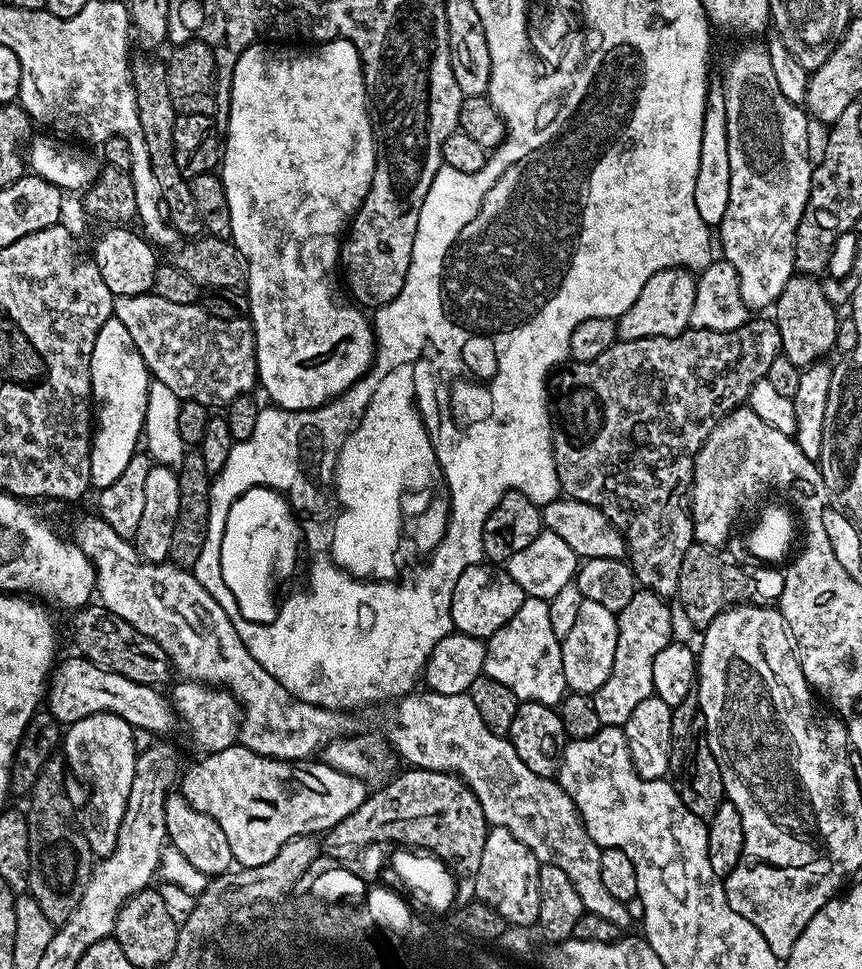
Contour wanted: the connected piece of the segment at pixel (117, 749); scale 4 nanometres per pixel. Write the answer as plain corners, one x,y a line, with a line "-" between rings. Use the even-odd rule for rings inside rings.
109,712
90,714
90,718
82,718
78,722
67,725
62,736
62,755
71,769
76,768
90,789
88,802
82,809
82,827
86,842
90,842
93,857
110,856
118,846
118,834
122,830
122,820
126,814
126,804
130,798
130,786
134,786
134,770
136,769
137,752
134,748
134,734
131,726
122,718

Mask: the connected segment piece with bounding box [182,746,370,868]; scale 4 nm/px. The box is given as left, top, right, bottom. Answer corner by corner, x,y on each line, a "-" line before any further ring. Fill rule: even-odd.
233,746
220,752
209,752
184,776
182,794
202,814
210,814
230,842
233,861
240,868
262,866
282,850
286,842
295,836
323,834
333,828
342,818
354,814
358,806
370,795
370,788
357,776
334,770
323,762
293,762
275,760
262,754
254,754
249,748

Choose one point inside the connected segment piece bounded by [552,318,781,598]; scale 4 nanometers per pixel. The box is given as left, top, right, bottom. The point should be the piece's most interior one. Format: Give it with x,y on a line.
628,425

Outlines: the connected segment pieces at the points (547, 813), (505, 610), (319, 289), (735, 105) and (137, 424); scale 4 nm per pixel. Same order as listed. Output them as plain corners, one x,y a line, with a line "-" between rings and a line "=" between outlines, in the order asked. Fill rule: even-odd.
413,690
406,696
401,696
384,712
384,732
392,750
397,757
405,760
405,765
413,768
425,768
435,772
452,772
459,776
464,783
470,786
470,790
478,798
482,806
484,816
493,828
505,828
518,838
540,860
541,864
553,864
558,870
566,873
566,878
574,882
574,890
578,890
578,898
582,898
582,906
585,912
599,914
602,918
614,922
622,930
633,927
634,921
627,913
625,901
614,898
606,891
602,883
602,858
601,849
586,834
586,826
581,822
580,815
576,812
572,800
560,789
555,779
545,778
534,774
522,758
514,750
512,741
503,737
495,736
482,722
474,702
466,694
438,694
431,690
=
492,562
471,564
462,570
462,578
458,578
458,586
454,586
452,595
452,610
458,621
459,631
487,638
493,636
514,614
518,614
518,606
526,599
522,586
510,578
510,574
503,567
=
325,40
317,43
309,52
300,52
292,60
292,52
288,46
273,46
268,42
252,44
241,54
234,66
232,93
230,94
230,110
226,117
226,131
222,136
222,155
218,165
218,175
226,190
226,202
230,206
230,237
240,257
248,263
248,316
256,335
256,375
259,387
269,396
271,403
277,408
285,408
291,412
301,412
311,408
320,408
330,400
337,399
348,391
354,382
358,382
372,366
376,356
376,333
371,319
368,320
365,309
357,306
342,291
341,281
332,271
337,271
340,263
340,246
342,237
356,215
361,202
372,185
374,166
376,165
376,134
374,121
368,107
368,95
364,85
364,75
360,65
360,55
349,40
=
746,46
734,56
724,74
726,106
727,157
730,161
730,198
726,214
718,225
718,246
721,255
739,274
739,289
749,309
773,307
786,282
795,275
794,238
805,212
812,188
813,161
810,162
810,118
807,111
782,95
771,69
765,47
=
115,318
107,320
102,326
102,330
98,330
98,338
94,342
94,354
90,358
90,382
92,383
94,405
90,478
92,479
92,488
101,490
121,477
122,470
129,465
131,456
138,451
144,430
150,383
149,370
144,364
142,354
138,354
138,346
134,346
134,338
130,338
130,330
126,330
126,326
122,326
122,322
118,322

